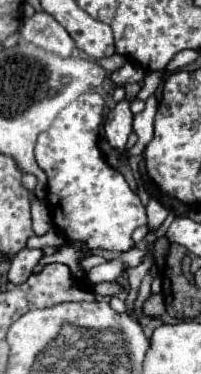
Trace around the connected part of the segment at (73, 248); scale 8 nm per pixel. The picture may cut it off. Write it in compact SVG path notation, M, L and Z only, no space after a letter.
M66 243L66 245L64 245L60 251L56 251L52 257L44 257L44 259L38 263L38 267L34 269L34 273L42 271L42 267L46 267L46 265L50 265L50 263L64 263L64 265L70 267L70 275L74 275L74 279L82 281L82 279L86 277L86 273L80 269L80 259L82 259L84 255L88 255L86 245L82 245L82 243Z

